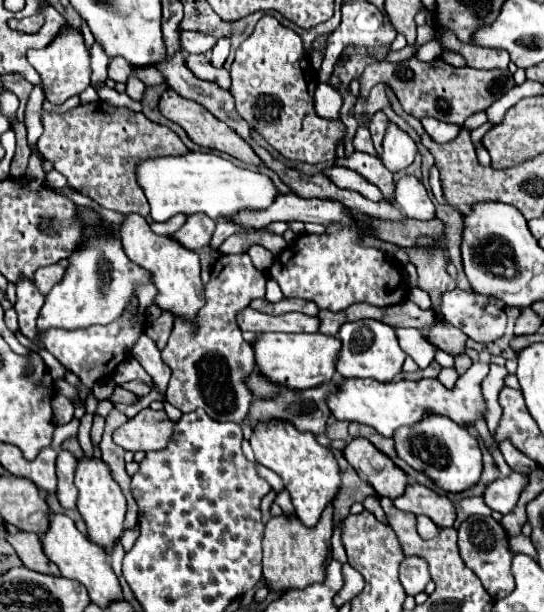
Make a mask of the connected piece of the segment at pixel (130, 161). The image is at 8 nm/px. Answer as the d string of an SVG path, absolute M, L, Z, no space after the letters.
M79 104L77 108L71 108L69 112L57 114L57 112L45 112L43 118L43 136L39 138L39 150L45 158L49 158L57 172L61 172L69 186L95 202L99 202L103 208L121 212L121 214L149 214L149 204L145 194L141 192L137 180L135 180L135 168L141 160L155 158L155 156L183 156L189 150L179 140L179 136L169 130L167 126L159 126L151 120L147 120L141 112L131 112L129 108L111 108L107 104Z

